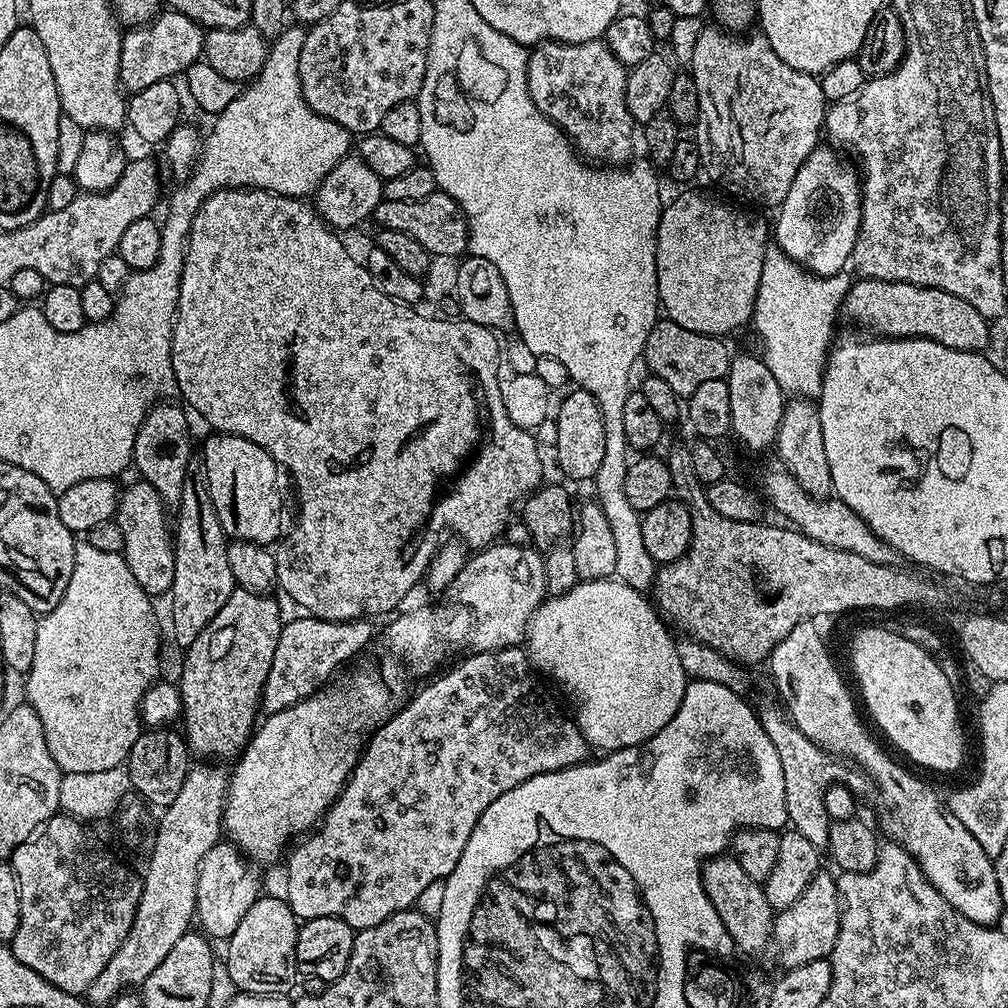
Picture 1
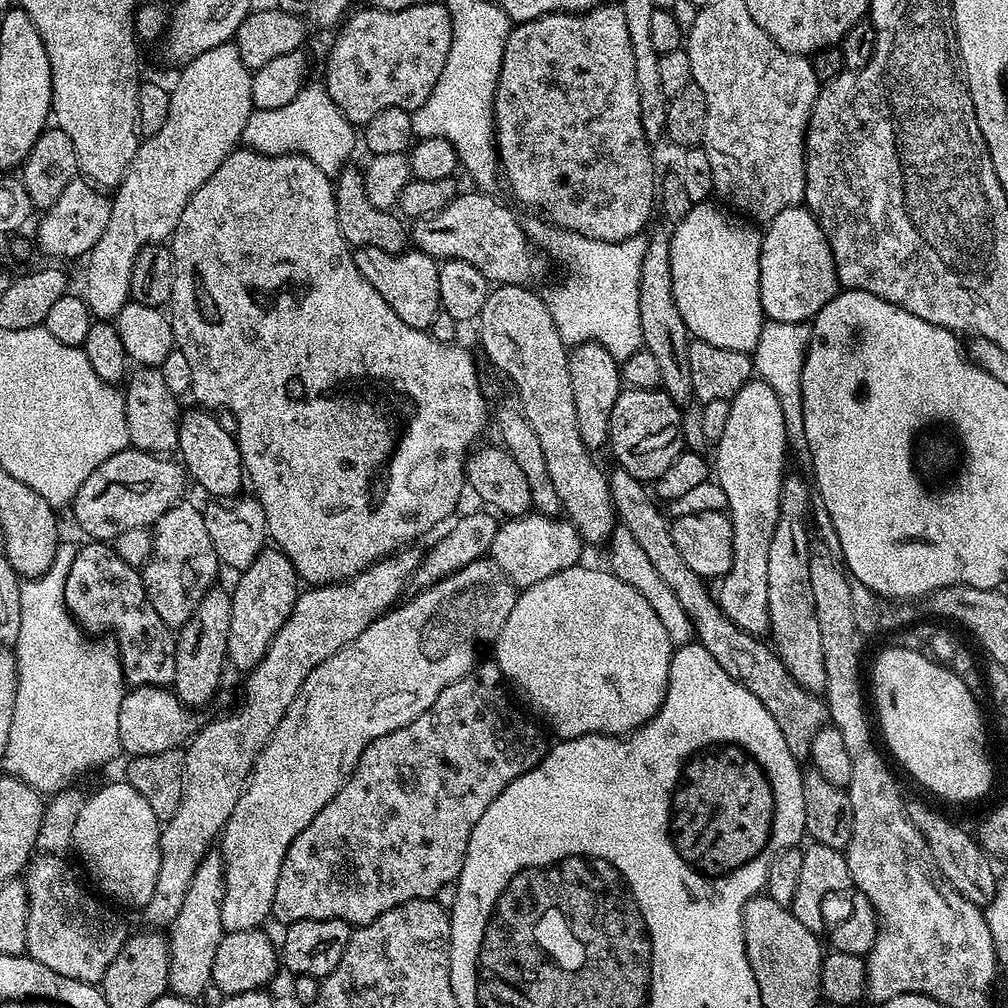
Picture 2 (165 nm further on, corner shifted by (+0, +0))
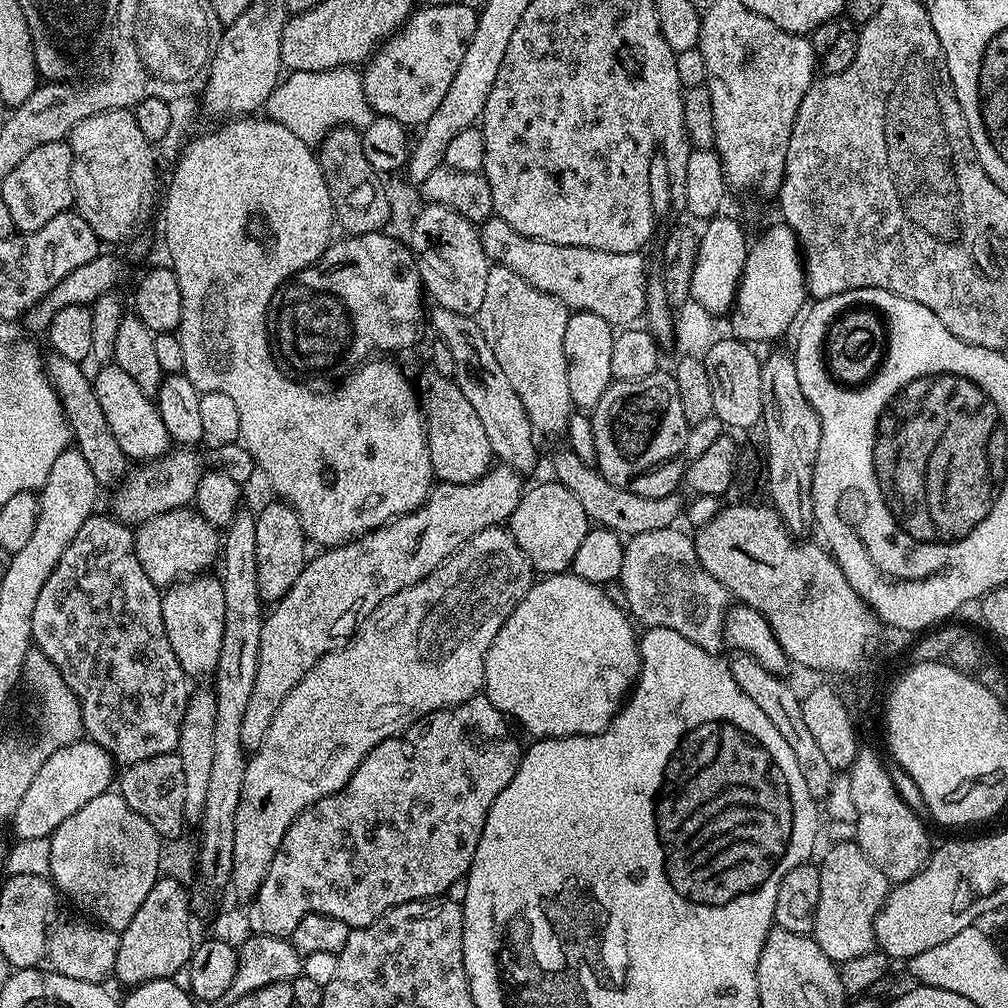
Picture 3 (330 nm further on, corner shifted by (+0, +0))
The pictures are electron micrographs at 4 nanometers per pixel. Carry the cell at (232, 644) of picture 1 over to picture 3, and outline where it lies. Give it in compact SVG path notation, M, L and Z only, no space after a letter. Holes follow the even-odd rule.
M275 503L268 504L261 512L255 513L254 554L258 554L258 590L261 601L264 602L268 600L275 602L283 598L290 590L290 586L298 582L298 574L302 574L304 565L310 556L309 545L306 543L298 514L289 504Z

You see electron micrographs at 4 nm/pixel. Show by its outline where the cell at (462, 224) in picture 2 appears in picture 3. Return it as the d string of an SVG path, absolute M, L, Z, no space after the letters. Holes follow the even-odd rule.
M495 214L479 225L478 231L484 253L492 264L514 270L518 278L526 278L530 286L556 296L569 310L593 312L613 326L635 325L645 315L650 275L640 252L614 254L526 238Z

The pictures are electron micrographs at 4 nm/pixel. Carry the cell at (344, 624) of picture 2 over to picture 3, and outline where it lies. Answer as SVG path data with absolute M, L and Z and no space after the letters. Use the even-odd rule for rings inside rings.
M493 466L482 478L469 484L437 483L421 508L399 516L397 520L389 520L382 527L357 536L347 544L329 547L321 551L324 552L321 556L313 555L305 563L302 574L298 574L298 582L290 586L283 598L275 601L273 608L276 609L272 613L269 611L264 617L262 638L258 646L258 674L254 677L254 690L246 705L246 714L242 714L242 742L245 749L257 748L262 738L266 738L266 730L270 730L270 722L278 706L282 706L286 694L290 694L290 690L294 690L294 686L302 682L305 674L327 652L335 652L349 643L383 600L388 600L426 578L442 561L450 559L467 540L474 538L474 534L511 521L514 510L526 491L526 484L520 480L523 480L521 473L514 469Z

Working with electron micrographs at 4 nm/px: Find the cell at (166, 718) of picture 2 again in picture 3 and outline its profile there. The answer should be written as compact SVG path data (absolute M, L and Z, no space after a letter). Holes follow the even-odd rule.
M87 739L75 740L70 746L62 746L42 762L38 774L34 774L34 782L26 794L22 794L22 802L18 802L18 810L12 815L10 827L15 839L46 839L51 837L52 831L70 814L82 810L86 802L98 798L103 792L109 791L114 784L114 761L112 755L102 746L93 744Z

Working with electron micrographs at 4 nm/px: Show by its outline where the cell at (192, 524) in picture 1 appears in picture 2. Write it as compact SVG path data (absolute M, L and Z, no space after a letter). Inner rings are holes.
M213 586L208 589L208 593L202 598L202 602L198 602L198 610L194 610L194 614L188 619L183 626L175 633L174 639L176 641L176 661L174 662L174 678L171 682L171 687L180 701L186 705L187 708L193 710L203 709L203 704L208 704L211 700L217 699L218 693L221 691L220 679L224 676L224 668L226 669L226 661L228 658L228 635L230 634L230 614L232 613L232 593L225 590L223 592L220 586Z

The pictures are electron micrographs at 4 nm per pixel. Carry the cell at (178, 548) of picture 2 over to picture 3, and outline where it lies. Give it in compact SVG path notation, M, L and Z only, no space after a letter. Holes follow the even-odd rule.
M204 574L191 582L177 582L161 595L160 605L170 650L174 650L174 658L178 658L184 675L211 677L218 666L218 654L222 654L222 634L226 626L226 598L222 598L219 579Z

